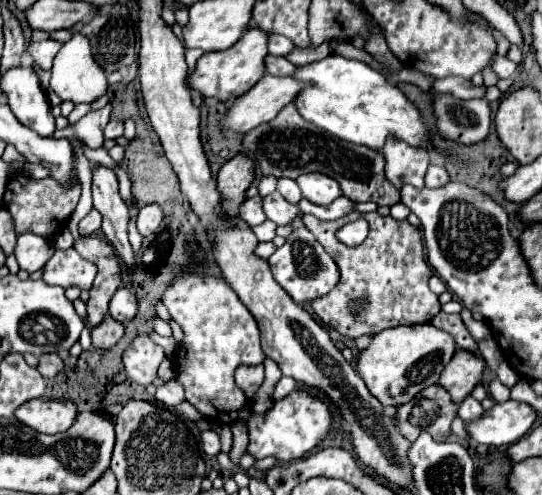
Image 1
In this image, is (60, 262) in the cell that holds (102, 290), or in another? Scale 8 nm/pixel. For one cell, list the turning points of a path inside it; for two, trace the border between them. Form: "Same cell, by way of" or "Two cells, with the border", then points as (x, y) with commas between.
Two cells, with the border (73, 247), (79, 252), (81, 257), (97, 266), (98, 271), (89, 291)

